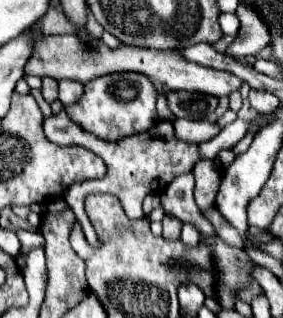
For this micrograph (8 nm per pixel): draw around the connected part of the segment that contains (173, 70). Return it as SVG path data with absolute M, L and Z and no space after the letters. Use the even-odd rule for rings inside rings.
M36 31L36 43L32 49L32 55L26 63L26 73L38 75L38 77L54 77L54 79L74 79L74 81L90 81L100 75L116 73L116 71L136 71L148 75L158 87L168 85L170 91L200 91L214 97L230 95L230 91L240 89L242 81L228 73L204 67L200 63L192 63L182 59L174 51L158 51L158 49L142 49L142 47L128 47L122 45L118 49L110 49L104 43L100 43L98 51L92 53L84 47L84 43L76 35L42 35Z

